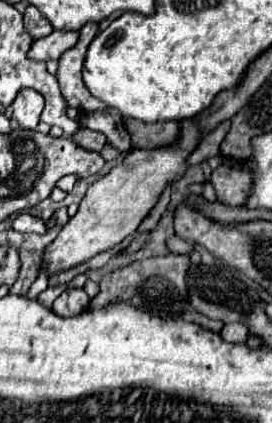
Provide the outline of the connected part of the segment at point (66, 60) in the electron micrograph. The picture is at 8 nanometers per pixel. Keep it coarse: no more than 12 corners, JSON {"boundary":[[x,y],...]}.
{"boundary":[[96,22],[80,28],[74,48],[58,64],[58,84],[68,106],[80,112],[106,110],[82,82]]}

